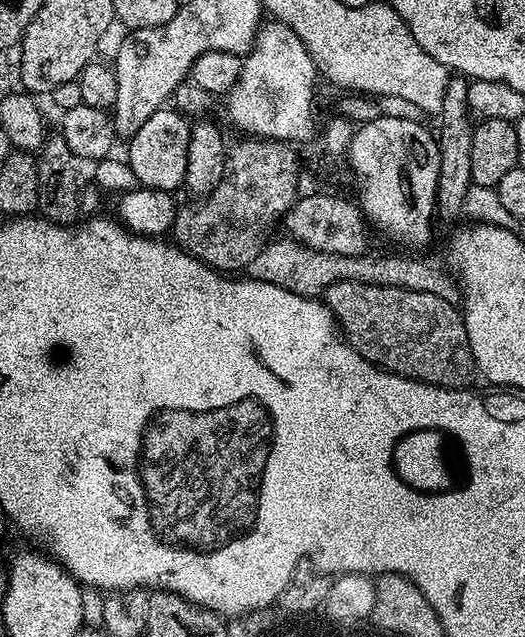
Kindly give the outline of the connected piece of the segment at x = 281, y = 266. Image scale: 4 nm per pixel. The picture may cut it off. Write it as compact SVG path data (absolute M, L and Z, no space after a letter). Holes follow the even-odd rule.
M282 239L268 240L245 270L246 276L254 281L268 281L277 287L285 287L302 297L318 298L326 289L338 281L361 281L367 285L392 285L413 291L425 291L445 299L445 303L458 306L461 301L458 280L442 264L434 265L423 257L350 257L333 255L325 251L313 251L298 241ZM447 273L448 274L447 274ZM451 275L451 277L450 277Z

